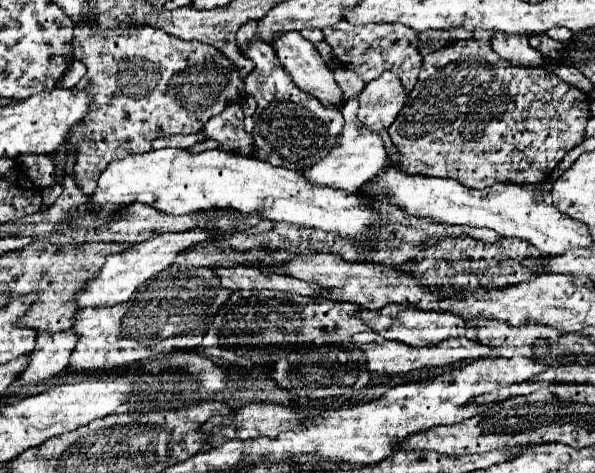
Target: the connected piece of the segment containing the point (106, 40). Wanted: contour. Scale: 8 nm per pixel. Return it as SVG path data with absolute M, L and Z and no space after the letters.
M79 24L75 28L73 54L87 66L87 74L79 80L77 88L91 88L91 92L95 92L95 104L91 104L87 124L83 124L83 128L79 128L79 132L69 140L77 150L73 176L83 194L95 190L99 172L103 172L103 166L111 160L125 158L127 154L149 152L151 140L161 136L199 132L211 116L221 114L227 104L237 102L241 92L245 94L239 70L217 48L195 40L187 42L175 38L153 26L143 26L139 32L107 32L107 36L91 36L87 24Z

